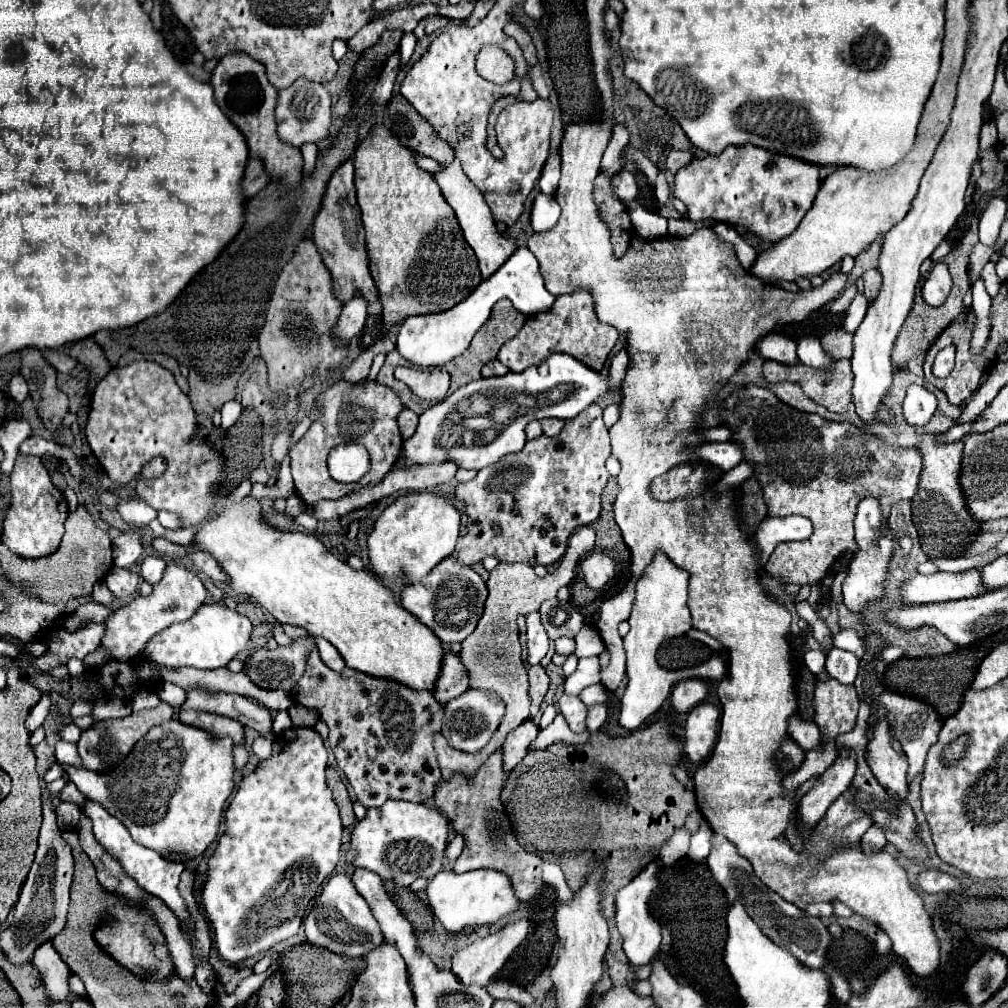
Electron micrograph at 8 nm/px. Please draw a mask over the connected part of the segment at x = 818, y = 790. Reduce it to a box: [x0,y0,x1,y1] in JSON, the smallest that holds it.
[799,749,857,825]

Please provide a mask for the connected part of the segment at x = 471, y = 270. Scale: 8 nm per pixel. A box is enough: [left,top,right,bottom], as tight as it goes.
[353,125,481,329]

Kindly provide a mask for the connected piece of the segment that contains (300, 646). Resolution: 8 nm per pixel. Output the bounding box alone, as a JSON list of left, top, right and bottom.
[247,637,315,691]

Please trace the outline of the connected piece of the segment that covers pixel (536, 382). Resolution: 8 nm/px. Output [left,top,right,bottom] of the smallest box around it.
[395,353,609,469]

